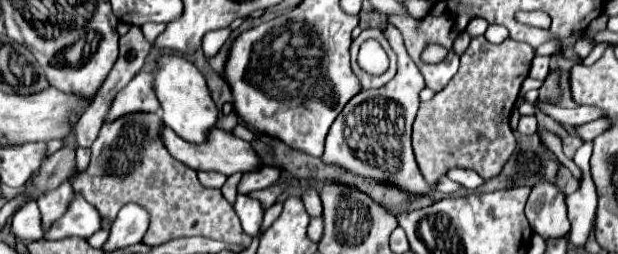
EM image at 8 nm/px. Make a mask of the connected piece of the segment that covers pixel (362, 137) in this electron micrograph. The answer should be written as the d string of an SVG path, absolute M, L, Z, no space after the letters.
M388 26L384 34L398 56L398 74L382 88L362 90L344 106L344 112L340 112L340 116L334 120L326 136L322 160L338 164L360 176L372 176L386 182L394 182L400 188L408 188L408 192L426 194L430 190L430 184L420 174L410 144L412 122L420 104L418 94L424 88L424 80L420 76L418 66L408 56L400 32L394 26Z

